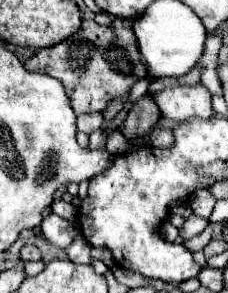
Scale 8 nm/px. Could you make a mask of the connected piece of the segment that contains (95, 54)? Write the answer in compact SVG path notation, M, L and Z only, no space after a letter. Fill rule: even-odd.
M114 17L110 27L102 27L96 21L82 21L78 33L58 45L40 49L40 53L36 51L24 67L62 81L76 115L104 111L108 101L122 97L140 77L146 77L146 65L140 61L132 21L120 17Z

